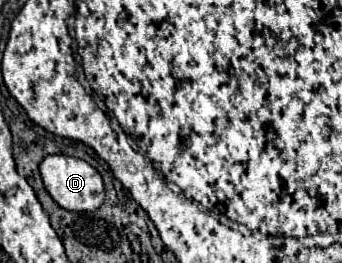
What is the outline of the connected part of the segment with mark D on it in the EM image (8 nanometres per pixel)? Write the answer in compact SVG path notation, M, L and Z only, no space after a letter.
M54 154L46 156L40 164L40 174L44 180L44 186L48 194L54 198L54 202L66 210L72 212L94 212L102 206L104 202L104 180L98 174L96 168L92 168L88 162L74 158L74 156L64 156L64 154Z

